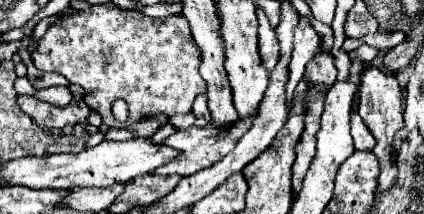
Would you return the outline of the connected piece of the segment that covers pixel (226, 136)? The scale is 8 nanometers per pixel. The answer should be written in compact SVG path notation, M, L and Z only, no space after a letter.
M255 112L255 114L247 116L247 118L239 118L237 122L229 124L227 128L219 128L217 124L209 122L203 128L191 126L189 130L179 130L175 136L171 136L169 140L165 140L165 144L169 144L169 146L185 152L185 156L181 156L181 160L173 160L173 164L165 164L165 168L161 168L161 172L155 172L155 174L163 174L163 176L167 176L167 174L189 176L193 172L199 172L201 168L207 168L209 164L215 164L217 160L221 160L223 156L227 156L235 148L235 144L239 142L239 138L253 126L253 120L257 118L257 114L259 112Z

